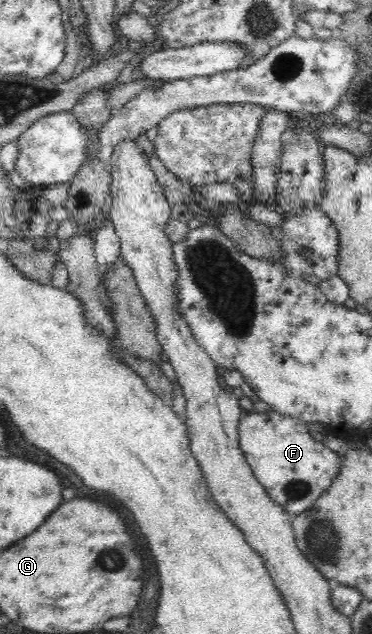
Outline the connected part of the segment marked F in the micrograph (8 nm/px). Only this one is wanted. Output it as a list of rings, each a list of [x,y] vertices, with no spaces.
[[[268,409],[266,412],[249,413],[238,425],[240,450],[251,466],[254,476],[261,482],[269,497],[292,516],[309,509],[314,501],[331,485],[340,468],[340,454],[317,442],[309,432],[310,426],[299,418],[280,415]]]

